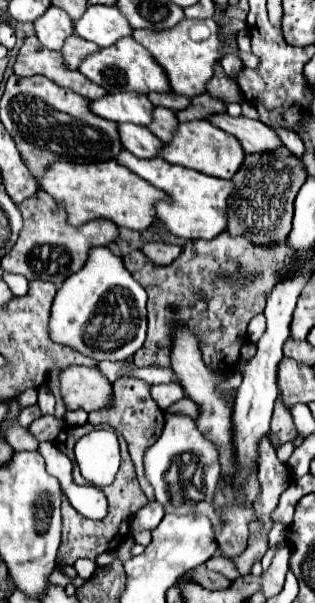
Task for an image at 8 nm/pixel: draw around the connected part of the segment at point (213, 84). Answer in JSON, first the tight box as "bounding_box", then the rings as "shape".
{"bounding_box":[208,64,242,102],"shape":[[[216,64],[216,74],[208,82],[208,94],[222,98],[224,102],[240,102],[242,100],[242,92],[240,92],[238,84],[224,74],[220,64]]]}

